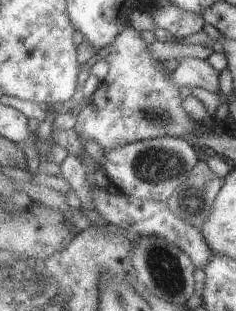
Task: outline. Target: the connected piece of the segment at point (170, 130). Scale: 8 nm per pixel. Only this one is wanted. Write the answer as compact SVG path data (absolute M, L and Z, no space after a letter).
M132 26L127 27L122 34L109 46L103 49L104 59L109 63L109 71L106 78L101 81L99 87L91 95L91 103L87 104L78 113L77 131L80 131L81 139L92 139L94 143L104 150L121 147L123 144L152 140L165 136L173 136L189 140L194 131L203 128L204 125L184 108L185 99L181 97L179 86L174 84L172 75L159 69L159 61L151 55L149 43L141 37L141 33Z

